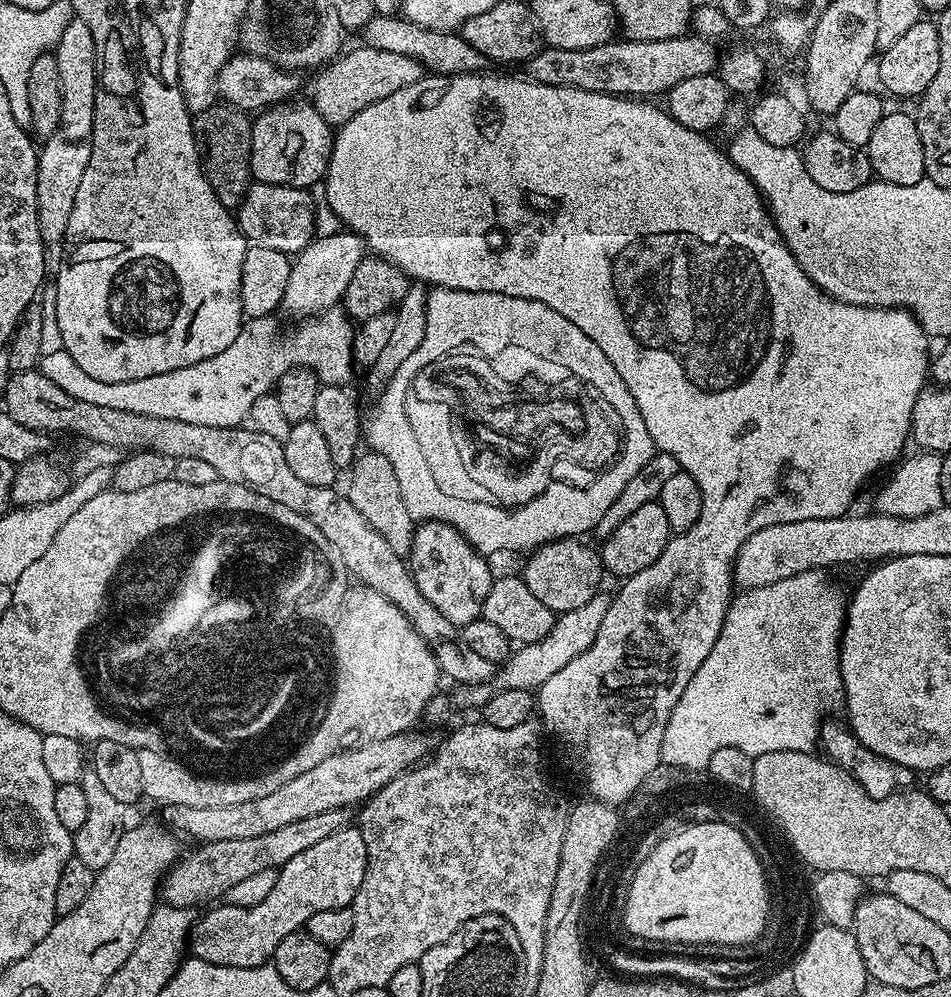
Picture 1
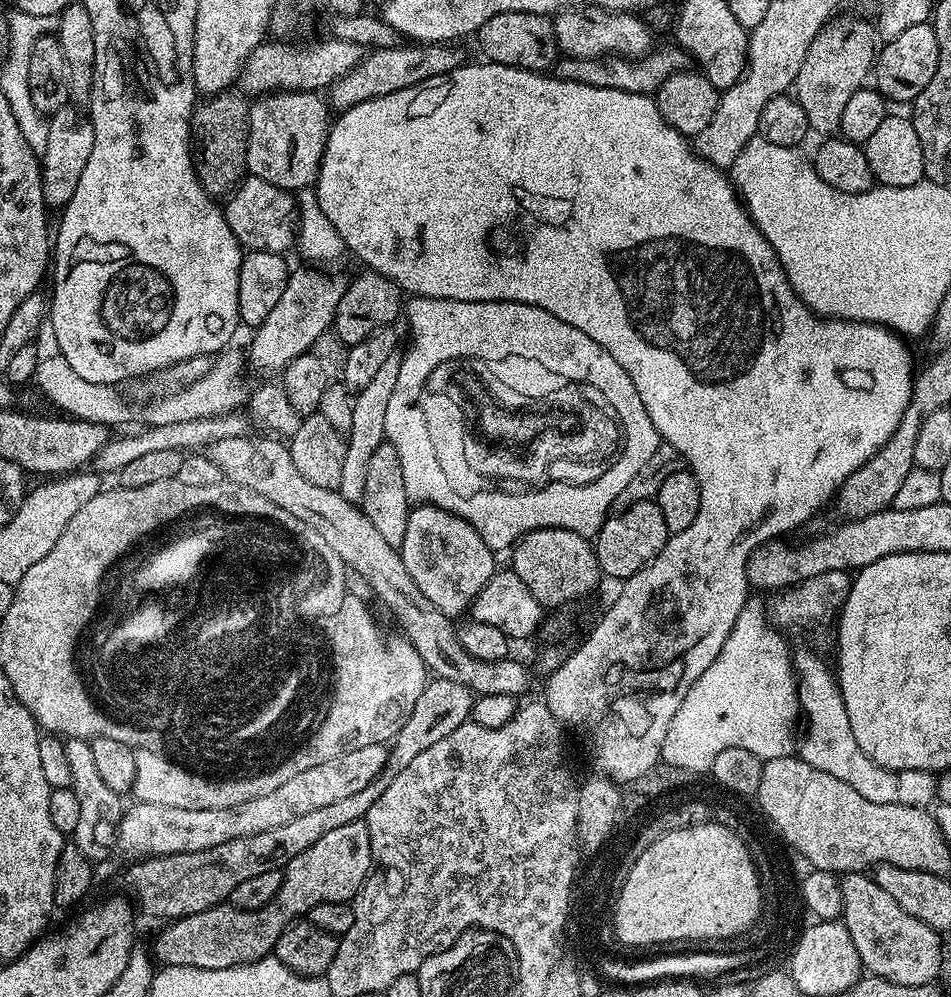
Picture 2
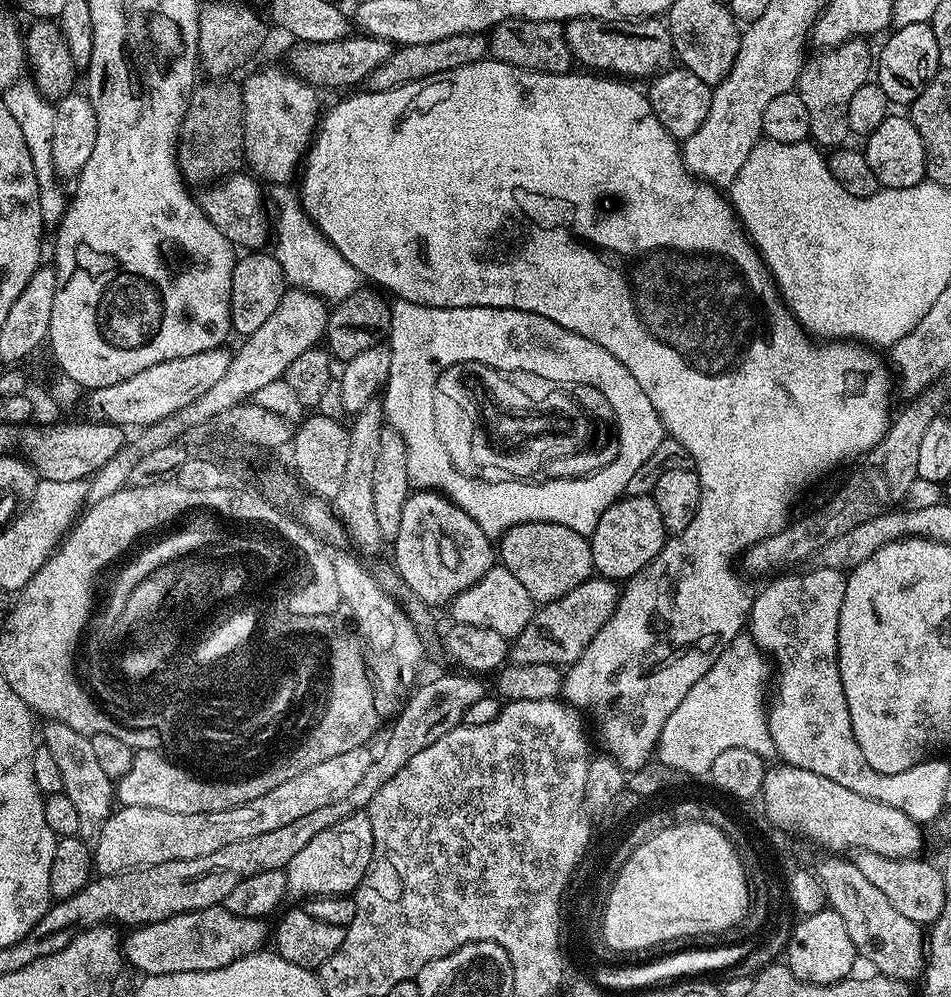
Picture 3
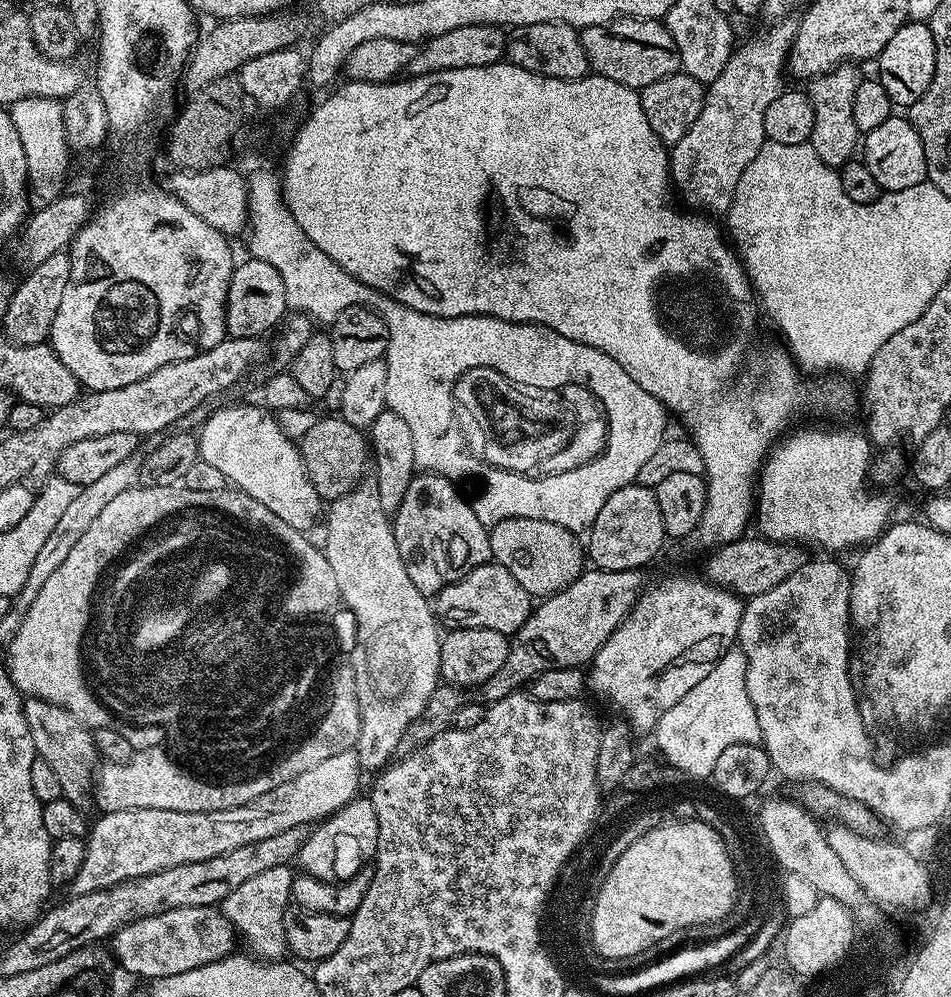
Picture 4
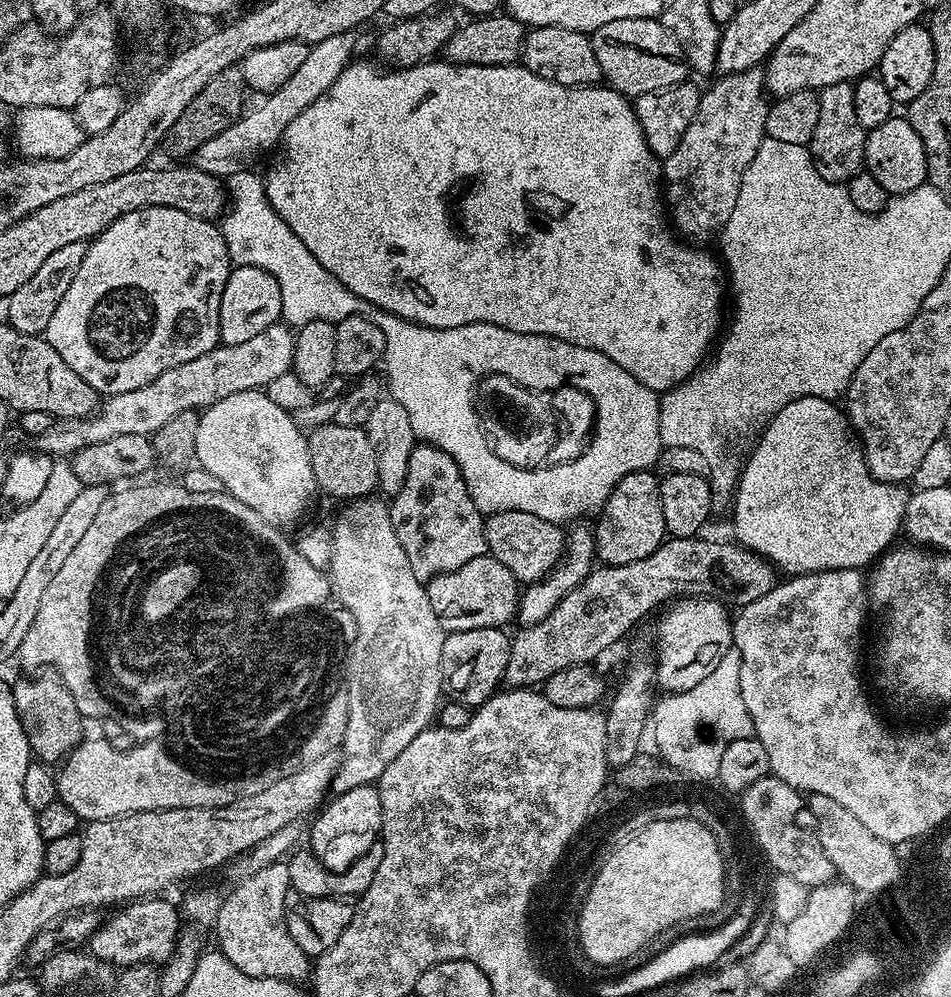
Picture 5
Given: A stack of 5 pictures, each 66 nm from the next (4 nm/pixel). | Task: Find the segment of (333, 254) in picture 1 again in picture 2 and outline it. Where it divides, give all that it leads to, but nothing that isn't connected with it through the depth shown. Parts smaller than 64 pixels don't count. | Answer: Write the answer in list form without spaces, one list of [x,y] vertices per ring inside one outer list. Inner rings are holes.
[[[300,266],[297,270],[289,271],[286,290],[282,290],[282,298],[278,298],[274,310],[266,322],[251,333],[252,345],[246,352],[246,360],[253,364],[260,372],[283,373],[287,364],[303,352],[313,347],[312,343],[333,327],[338,302],[342,302],[342,294],[346,287],[345,277],[327,276],[327,271],[316,266]]]

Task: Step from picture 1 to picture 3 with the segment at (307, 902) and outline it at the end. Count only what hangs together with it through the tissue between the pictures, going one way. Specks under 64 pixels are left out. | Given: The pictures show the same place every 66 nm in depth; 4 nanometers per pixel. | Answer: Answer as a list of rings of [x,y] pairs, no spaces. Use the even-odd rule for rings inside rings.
[[[367,811],[334,822],[334,826],[322,830],[310,839],[301,851],[290,859],[286,871],[288,891],[294,897],[347,896],[355,893],[364,883],[368,868],[372,865],[372,831]],[[217,906],[194,910],[166,918],[153,924],[133,927],[122,940],[122,956],[144,976],[158,974],[182,974],[183,972],[209,972],[238,958],[249,956],[265,947],[264,939],[269,939],[270,928],[263,919],[255,920],[234,914],[230,909]]]

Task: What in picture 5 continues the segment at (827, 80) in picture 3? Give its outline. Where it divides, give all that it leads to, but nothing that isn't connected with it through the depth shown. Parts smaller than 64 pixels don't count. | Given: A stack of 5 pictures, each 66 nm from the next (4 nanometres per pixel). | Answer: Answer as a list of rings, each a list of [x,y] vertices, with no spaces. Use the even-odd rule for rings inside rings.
[[[838,82],[834,86],[819,89],[818,126],[814,126],[812,140],[807,149],[812,154],[812,161],[831,184],[844,184],[856,172],[864,168],[864,137],[866,130],[854,114],[854,90],[849,82]]]

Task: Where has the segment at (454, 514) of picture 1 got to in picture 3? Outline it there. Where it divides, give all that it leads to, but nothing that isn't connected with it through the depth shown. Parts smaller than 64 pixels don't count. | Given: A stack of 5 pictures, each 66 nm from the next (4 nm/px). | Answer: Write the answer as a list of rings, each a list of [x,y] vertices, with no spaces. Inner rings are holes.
[[[405,301],[402,307],[404,307],[404,318],[406,320],[406,324],[404,323],[404,341],[401,343],[401,351],[404,353],[404,359],[401,361],[400,368],[395,372],[394,390],[389,391],[388,408],[384,411],[384,418],[387,427],[395,430],[404,443],[404,465],[408,471],[409,481],[411,481],[417,489],[435,490],[444,493],[449,500],[452,500],[454,503],[464,508],[466,514],[470,514],[470,518],[474,518],[474,522],[478,522],[482,534],[486,534],[490,538],[499,538],[504,535],[506,530],[510,530],[514,526],[525,524],[526,522],[554,522],[558,526],[570,526],[570,530],[574,530],[578,534],[591,538],[594,534],[594,526],[598,526],[598,518],[602,518],[602,514],[606,509],[627,493],[630,478],[634,478],[634,473],[638,470],[638,466],[642,466],[642,462],[646,462],[646,458],[650,458],[650,454],[654,454],[654,450],[658,450],[658,446],[666,439],[664,424],[658,418],[654,406],[650,406],[650,398],[646,398],[646,393],[642,390],[642,386],[638,386],[638,381],[634,379],[634,374],[630,374],[630,370],[626,370],[626,366],[622,366],[622,362],[618,362],[618,358],[614,358],[614,354],[610,354],[610,350],[606,350],[606,346],[598,346],[598,342],[590,342],[590,338],[582,338],[582,334],[574,334],[574,330],[566,330],[566,326],[558,326],[558,322],[550,322],[550,318],[542,318],[542,314],[530,314],[526,310],[514,310],[513,308],[487,308],[486,306],[454,306],[453,308],[443,308],[442,306],[426,306],[418,302],[408,301]],[[462,359],[474,359],[474,361],[482,362],[483,364],[487,361],[492,361],[492,364],[498,364],[503,368],[531,369],[541,373],[543,377],[551,381],[582,382],[586,386],[594,386],[598,390],[602,390],[602,395],[611,401],[611,407],[615,409],[617,430],[620,435],[619,454],[612,458],[608,466],[601,468],[597,472],[593,472],[587,479],[579,478],[569,480],[567,478],[562,478],[561,481],[545,482],[542,486],[537,487],[527,487],[524,484],[513,484],[508,481],[505,483],[491,483],[490,486],[486,486],[485,488],[476,487],[473,491],[463,489],[463,481],[456,475],[452,463],[444,456],[444,452],[441,452],[441,448],[436,441],[436,436],[433,435],[432,416],[429,409],[429,385],[432,385],[433,373],[436,372],[437,367],[441,365],[443,361]]]

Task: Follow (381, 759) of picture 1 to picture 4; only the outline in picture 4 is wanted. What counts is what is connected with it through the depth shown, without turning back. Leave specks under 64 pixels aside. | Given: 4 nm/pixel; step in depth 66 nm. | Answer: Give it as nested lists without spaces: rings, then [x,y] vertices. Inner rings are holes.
[[[355,751],[334,754],[334,758],[325,758],[318,766],[310,766],[302,774],[290,778],[290,782],[282,782],[282,786],[274,786],[266,794],[254,798],[254,802],[246,802],[246,806],[238,806],[234,810],[214,810],[213,812],[187,812],[186,810],[118,810],[97,815],[95,824],[91,825],[86,837],[84,849],[86,858],[82,862],[82,870],[78,870],[72,879],[71,891],[75,895],[90,894],[91,891],[106,890],[118,886],[130,879],[142,878],[167,868],[181,866],[182,863],[204,862],[206,859],[226,855],[244,843],[258,843],[264,838],[271,838],[284,830],[294,827],[312,826],[321,820],[333,816],[342,806],[357,799],[360,788],[362,769],[360,759]]]

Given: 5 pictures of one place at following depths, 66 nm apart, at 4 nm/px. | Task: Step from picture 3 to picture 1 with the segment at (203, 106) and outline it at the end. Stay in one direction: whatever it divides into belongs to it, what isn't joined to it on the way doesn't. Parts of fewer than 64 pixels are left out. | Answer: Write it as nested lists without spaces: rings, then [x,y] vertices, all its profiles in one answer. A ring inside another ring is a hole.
[[[216,102],[212,107],[197,115],[194,120],[196,148],[200,152],[200,164],[206,178],[218,194],[218,198],[230,210],[239,209],[250,185],[253,183],[250,170],[250,142],[252,141],[252,120],[249,113],[233,104]]]

